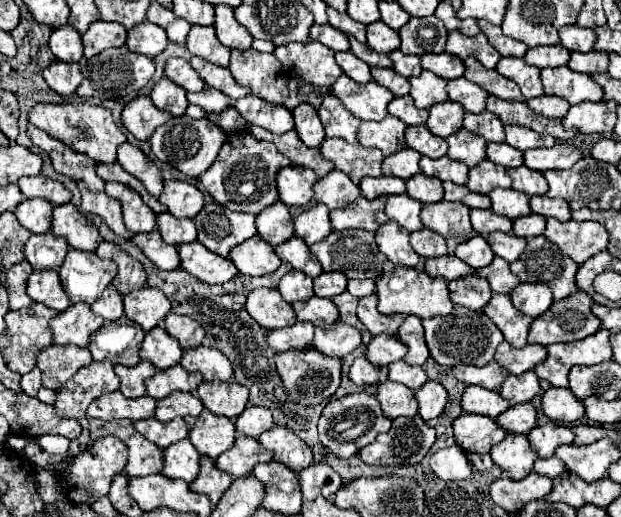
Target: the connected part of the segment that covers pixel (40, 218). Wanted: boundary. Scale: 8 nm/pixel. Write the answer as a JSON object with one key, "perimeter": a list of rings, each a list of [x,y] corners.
{"perimeter":[[[24,199],[16,207],[16,217],[30,233],[48,233],[52,225],[52,205],[46,199]]]}

